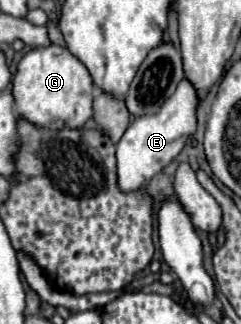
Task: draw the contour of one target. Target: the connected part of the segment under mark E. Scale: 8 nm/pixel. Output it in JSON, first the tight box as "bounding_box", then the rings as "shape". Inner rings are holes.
{"bounding_box":[115,79,197,193],"shape":[[[183,79],[177,91],[173,93],[173,97],[165,101],[159,113],[133,119],[133,123],[127,127],[121,141],[117,143],[117,151],[115,151],[117,185],[123,193],[131,193],[131,191],[145,187],[153,175],[157,175],[163,167],[167,167],[181,153],[181,149],[185,147],[185,141],[195,135],[195,129],[197,129],[195,111],[197,111],[195,87],[187,79]]]}

